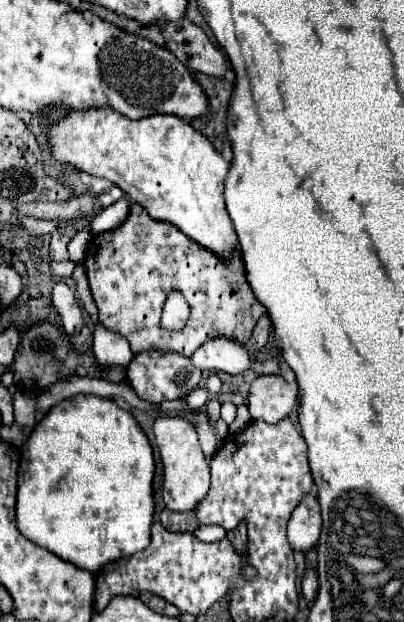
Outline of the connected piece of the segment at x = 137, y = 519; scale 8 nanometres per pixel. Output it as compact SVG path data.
M77 394L53 406L35 426L25 444L25 460L27 466L23 466L23 482L19 480L17 492L17 524L31 542L93 574L109 560L131 556L147 548L155 512L155 460L153 448L133 414L109 398Z

